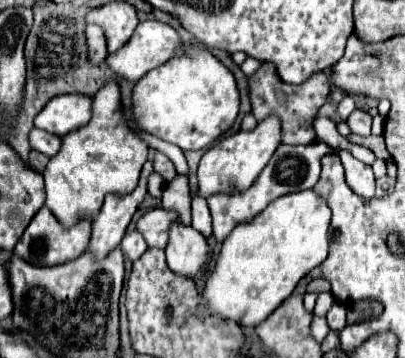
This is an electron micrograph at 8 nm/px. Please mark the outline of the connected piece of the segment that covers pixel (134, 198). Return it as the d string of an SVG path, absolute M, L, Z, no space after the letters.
M148 160L142 168L140 182L134 192L130 192L126 196L116 196L116 194L106 196L100 214L92 220L92 236L90 236L90 242L86 248L86 252L92 254L94 260L102 260L104 256L108 256L108 252L116 248L114 242L120 244L120 240L124 238L126 228L128 228L138 204L144 200L144 196L148 192L146 182L148 182L148 176L152 170L154 170L152 162Z

